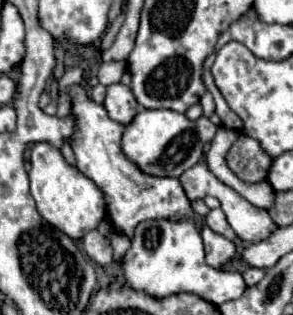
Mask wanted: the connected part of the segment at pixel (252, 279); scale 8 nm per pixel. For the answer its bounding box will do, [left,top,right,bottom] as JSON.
[243,267,265,287]

